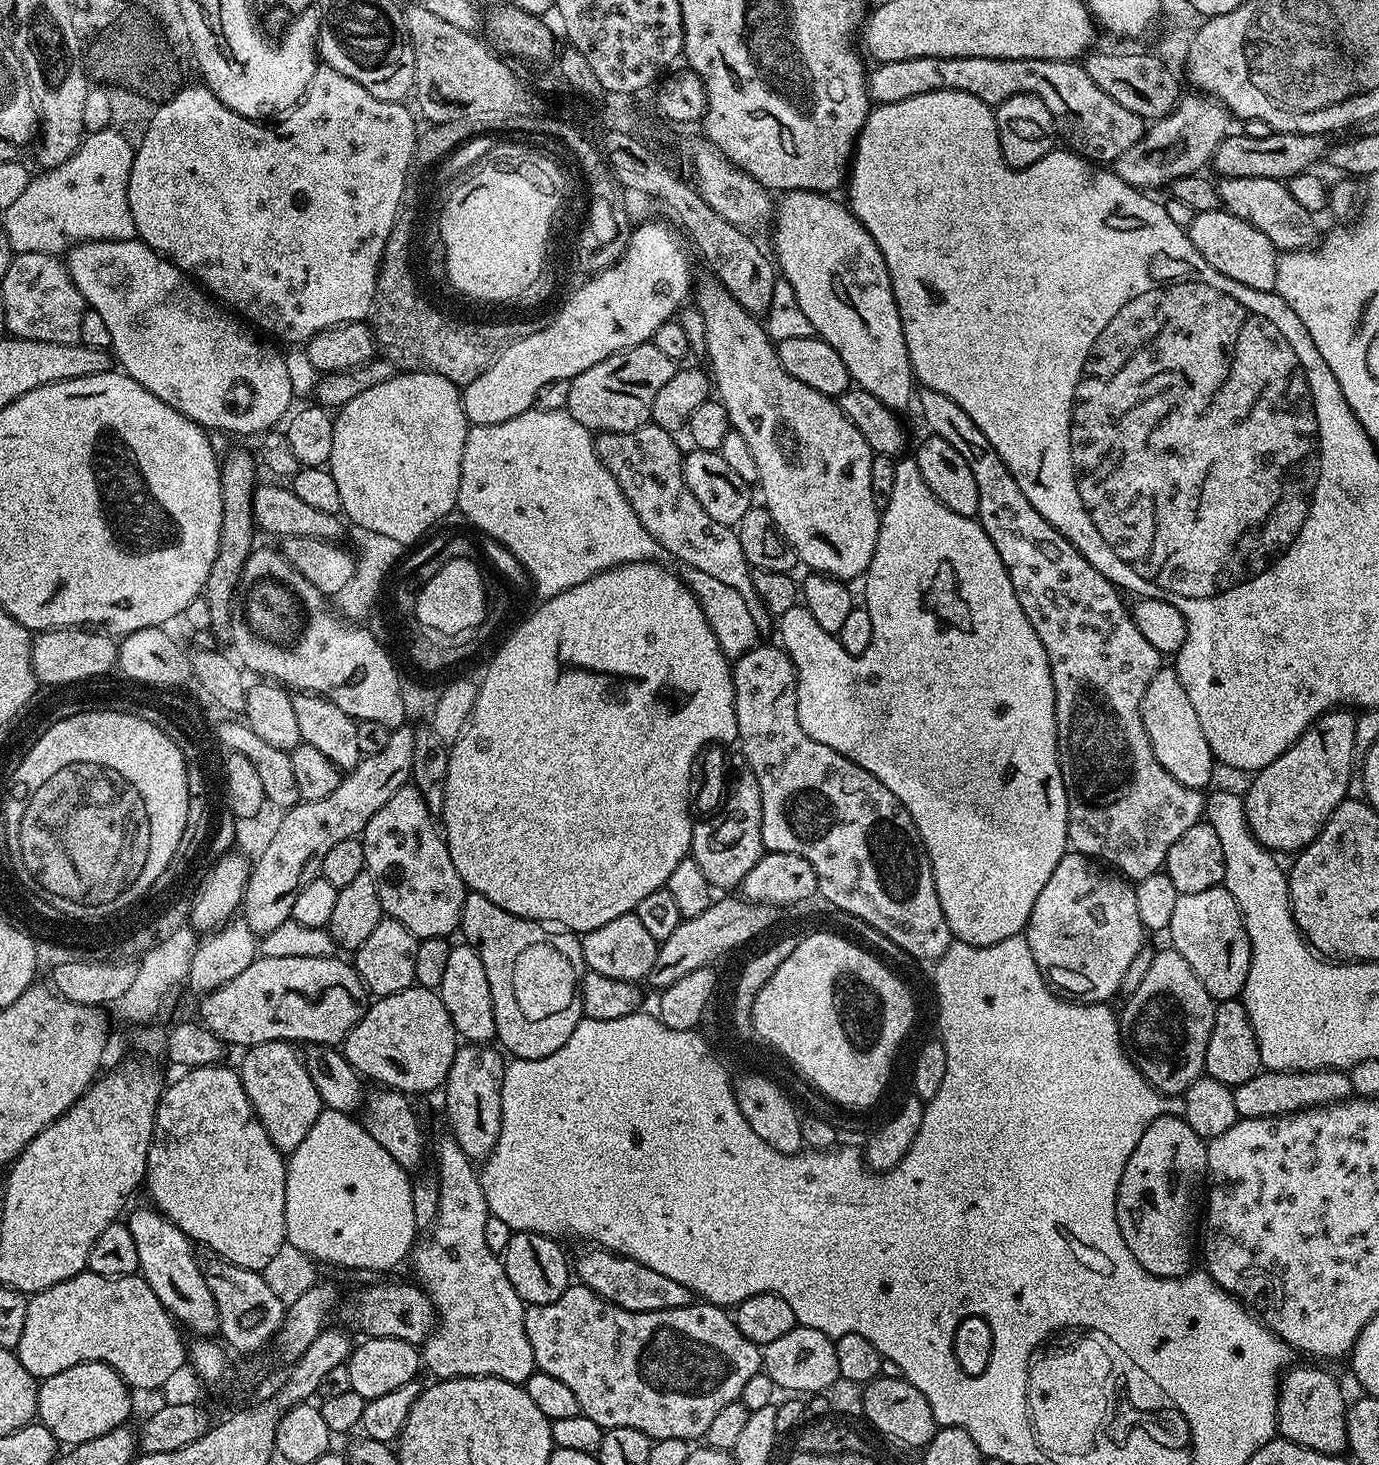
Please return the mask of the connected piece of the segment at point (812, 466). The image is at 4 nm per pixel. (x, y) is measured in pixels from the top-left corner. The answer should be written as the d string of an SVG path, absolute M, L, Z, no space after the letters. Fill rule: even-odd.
M709 278L705 284L697 283L694 288L694 304L698 309L699 319L701 321L704 319L704 348L708 351L709 362L712 363L710 376L714 381L715 395L726 410L729 425L738 434L742 434L742 438L746 438L746 443L749 444L751 452L754 453L754 462L758 462L758 492L760 488L761 494L764 495L763 507L768 509L772 521L776 523L777 530L784 537L784 541L796 551L797 561L801 565L805 564L808 570L813 573L831 576L833 580L845 582L852 582L855 576L857 578L863 577L868 571L868 563L872 561L874 546L880 529L878 501L872 493L870 466L874 453L871 446L866 442L866 438L862 438L858 426L854 426L854 422L850 422L850 418L844 415L839 403L833 397L822 394L818 390L810 390L810 386L806 386L806 382L798 382L798 378L790 378L790 374L786 374L786 370L782 370L782 362L776 353L776 344L774 340L771 340L773 337L770 335L769 329L764 324L763 326L760 325L760 320L755 315L740 306L724 289L719 280Z

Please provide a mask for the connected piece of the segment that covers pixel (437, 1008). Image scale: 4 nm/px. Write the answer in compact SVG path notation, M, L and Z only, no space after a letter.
M419 986L398 990L398 994L373 999L365 1007L364 1017L351 1028L348 1037L342 1041L345 1058L365 1081L373 1080L376 1083L373 1085L405 1094L432 1092L435 1088L436 1091L443 1089L444 1082L450 1074L450 1066L456 1057L457 1047L456 1027L454 1022L450 1022L450 1014L446 1014L446 1006L439 991Z

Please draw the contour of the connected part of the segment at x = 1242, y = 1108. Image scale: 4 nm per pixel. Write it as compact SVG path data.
M1323 1068L1313 1072L1269 1072L1262 1070L1250 1082L1242 1082L1232 1088L1234 1110L1238 1110L1240 1119L1270 1118L1285 1116L1291 1112L1300 1112L1303 1108L1321 1108L1327 1104L1336 1104L1353 1095L1352 1083L1348 1072L1338 1068Z

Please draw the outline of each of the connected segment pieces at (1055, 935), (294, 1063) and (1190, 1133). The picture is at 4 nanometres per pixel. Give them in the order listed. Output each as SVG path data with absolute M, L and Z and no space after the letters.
M1071 850L1065 852L1058 866L1054 866L1054 874L1050 874L1046 886L1042 886L1042 894L1038 894L1038 902L1034 902L1026 929L1030 954L1034 954L1038 970L1053 989L1086 1004L1111 1001L1111 996L1121 991L1120 983L1126 969L1134 962L1146 937L1138 918L1135 893L1135 887L1127 879L1113 874L1092 857Z
M287 1040L254 1044L238 1063L240 1081L250 1098L254 1114L262 1122L266 1134L270 1134L270 1142L285 1154L302 1146L302 1138L310 1134L310 1126L318 1122L318 1114L322 1111L320 1095L314 1090L314 1082L310 1082L301 1053L292 1048L295 1047Z
M1159 1116L1146 1126L1146 1134L1138 1138L1138 1146L1134 1146L1134 1154L1130 1154L1130 1162L1126 1162L1126 1170L1122 1170L1122 1178L1118 1186L1116 1195L1116 1217L1118 1218L1118 1230L1122 1230L1122 1238L1126 1238L1126 1246L1130 1246L1130 1254L1138 1258L1138 1262L1150 1274L1161 1276L1162 1278L1174 1278L1175 1276L1187 1276L1193 1271L1194 1264L1191 1264L1192 1251L1198 1248L1198 1212L1196 1216L1196 1207L1202 1204L1202 1188L1200 1192L1200 1183L1205 1183L1208 1176L1208 1145L1184 1120L1183 1116Z

